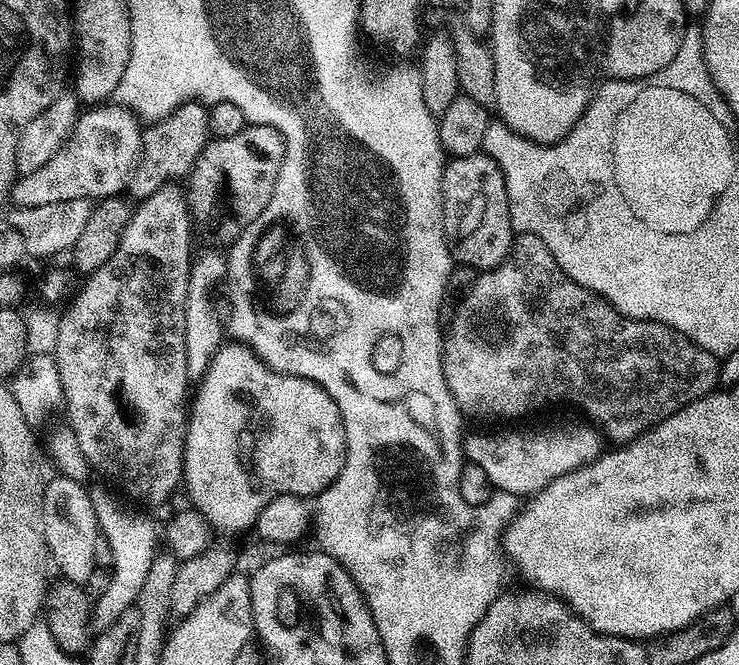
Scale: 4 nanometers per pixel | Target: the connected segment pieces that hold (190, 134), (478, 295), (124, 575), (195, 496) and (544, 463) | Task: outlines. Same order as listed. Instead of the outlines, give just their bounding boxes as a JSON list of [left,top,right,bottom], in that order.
[[126,102,210,201],[442,232,721,445],[88,485,158,629],[182,343,348,512],[462,424,601,498]]

